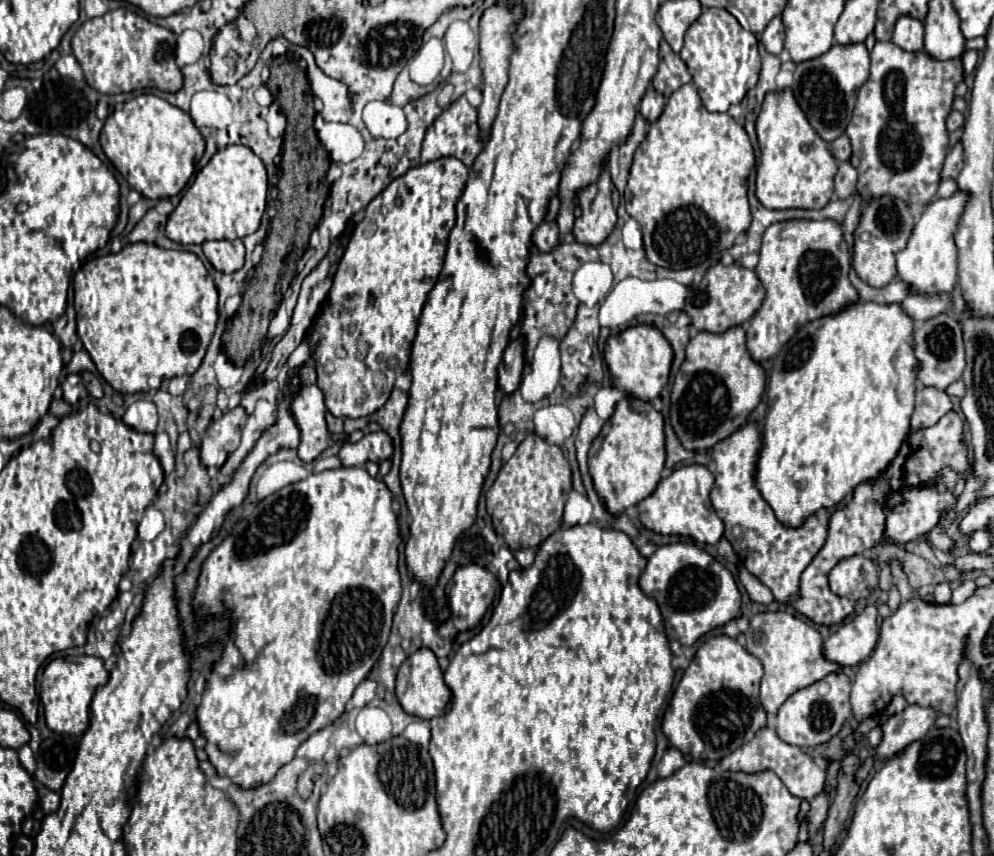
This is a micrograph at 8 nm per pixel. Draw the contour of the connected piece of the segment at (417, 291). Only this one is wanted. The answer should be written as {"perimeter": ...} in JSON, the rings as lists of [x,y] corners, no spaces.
{"perimeter":[[[440,157],[408,169],[370,201],[364,209],[364,219],[356,223],[338,263],[332,289],[316,315],[316,327],[310,339],[310,351],[318,363],[318,387],[334,417],[356,419],[372,415],[386,403],[396,377],[408,369],[416,321],[430,289],[440,277],[448,235],[456,223],[456,201],[462,195],[466,177],[468,167],[456,157]]]}

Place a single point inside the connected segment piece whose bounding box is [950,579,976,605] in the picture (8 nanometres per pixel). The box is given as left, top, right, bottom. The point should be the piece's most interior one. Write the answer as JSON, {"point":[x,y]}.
{"point":[966,589]}

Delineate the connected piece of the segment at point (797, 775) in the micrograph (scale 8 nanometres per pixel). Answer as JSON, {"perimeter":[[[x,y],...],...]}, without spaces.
{"perimeter":[[[764,727],[756,733],[756,737],[738,747],[734,753],[730,753],[728,757],[722,759],[722,769],[726,771],[744,771],[744,773],[758,773],[762,769],[772,769],[780,779],[782,783],[790,789],[792,795],[800,797],[800,799],[812,799],[814,795],[822,793],[824,789],[824,777],[826,777],[826,771],[822,767],[818,767],[810,755],[806,755],[800,747],[796,745],[788,745],[784,743],[778,735],[776,735],[776,729],[774,727]]]}

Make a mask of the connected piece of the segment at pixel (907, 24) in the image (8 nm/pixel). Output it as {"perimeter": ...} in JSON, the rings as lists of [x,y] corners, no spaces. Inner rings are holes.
{"perimeter":[[[902,15],[896,21],[892,41],[904,51],[920,51],[924,49],[924,25],[908,15]]]}

